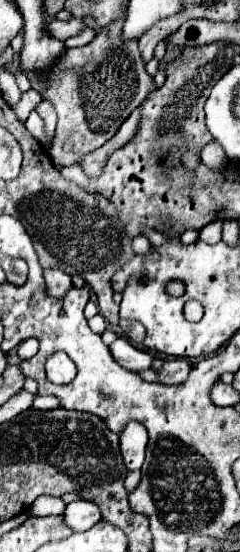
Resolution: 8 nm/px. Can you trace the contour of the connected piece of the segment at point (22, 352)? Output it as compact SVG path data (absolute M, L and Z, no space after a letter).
M27 338L17 346L17 358L21 360L29 360L31 356L35 356L35 352L39 350L39 340L35 338Z

